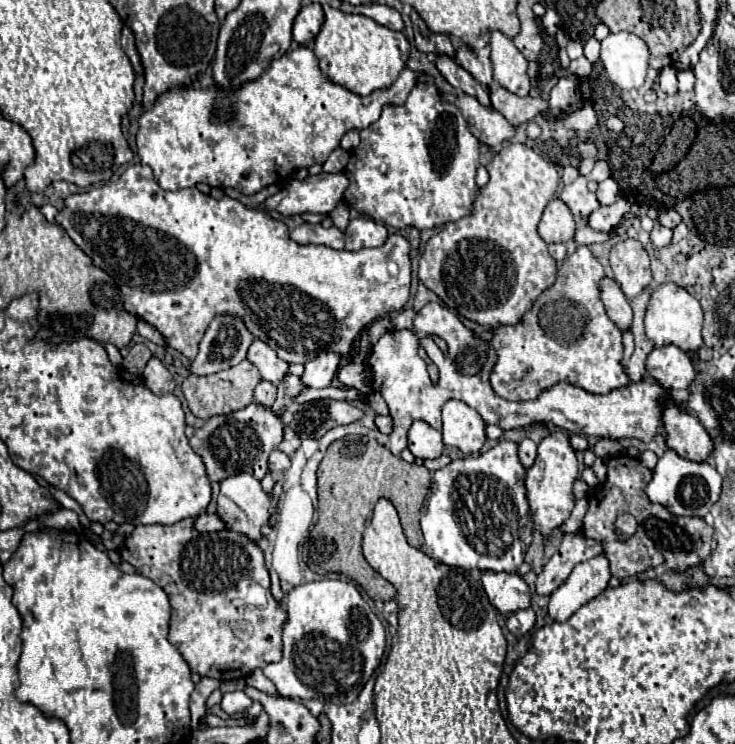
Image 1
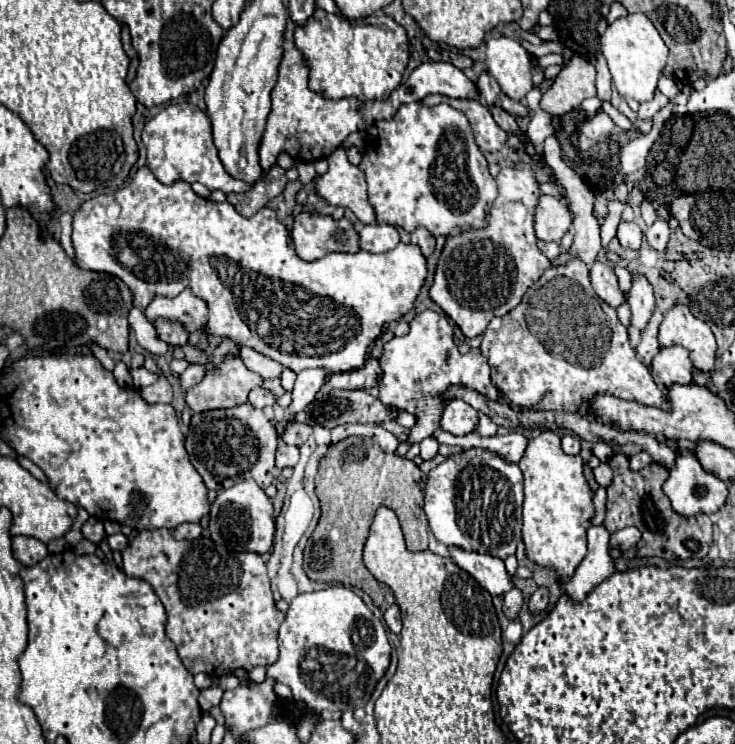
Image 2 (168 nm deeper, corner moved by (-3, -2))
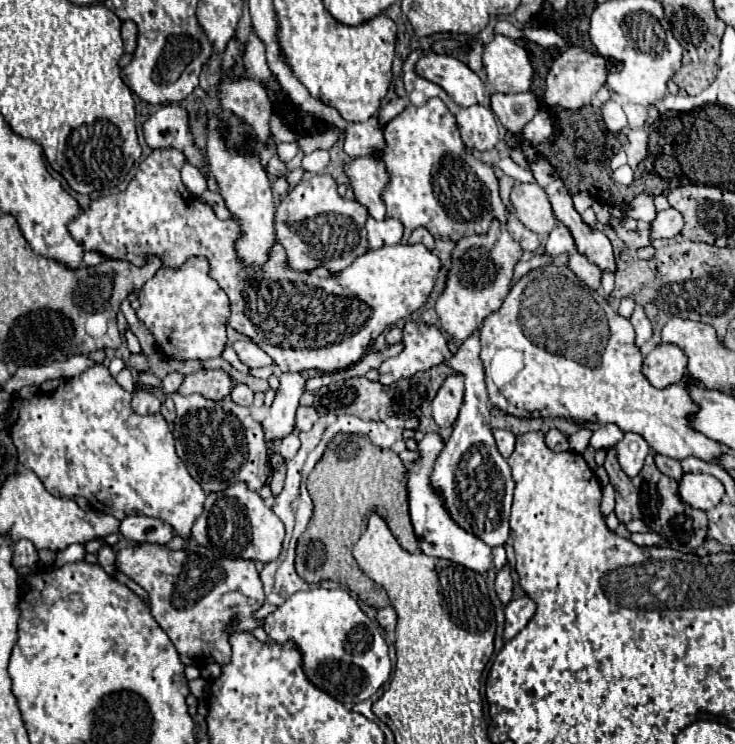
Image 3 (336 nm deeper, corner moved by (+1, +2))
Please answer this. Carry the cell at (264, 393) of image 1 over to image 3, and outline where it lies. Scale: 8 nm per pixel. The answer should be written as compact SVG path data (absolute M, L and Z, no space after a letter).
M235 385L233 393L231 393L231 399L237 403L237 405L251 405L253 403L253 391L247 387L247 385Z

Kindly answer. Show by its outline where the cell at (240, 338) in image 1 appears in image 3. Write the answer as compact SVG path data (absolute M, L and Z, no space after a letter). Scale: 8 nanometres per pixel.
M177 371L169 373L169 375L161 381L161 391L163 391L163 393L175 393L175 391L181 387L181 381L183 381L183 379L185 379L183 373L177 373Z

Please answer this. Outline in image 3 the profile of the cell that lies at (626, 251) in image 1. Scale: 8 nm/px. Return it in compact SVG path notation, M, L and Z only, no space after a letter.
M637 305L637 307L635 307L635 311L633 311L633 315L629 317L629 321L631 321L631 325L633 325L635 333L637 333L635 343L641 347L641 345L643 345L643 343L647 343L647 341L651 339L651 335L653 335L651 323L649 323L649 319L645 317L645 309L643 309L641 305Z

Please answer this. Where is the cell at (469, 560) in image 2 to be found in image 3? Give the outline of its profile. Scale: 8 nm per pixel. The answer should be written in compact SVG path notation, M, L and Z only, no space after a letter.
M427 433L423 437L423 441L417 443L419 445L419 471L407 471L407 489L409 489L409 513L411 513L411 521L413 521L413 529L415 529L415 535L417 535L417 541L419 541L419 547L425 555L431 555L431 557L443 557L443 559L449 559L453 563L461 563L465 565L467 569L473 569L481 575L485 575L491 565L493 565L493 555L491 555L491 547L487 547L481 539L477 539L475 535L463 531L447 513L447 509L443 507L443 501L441 497L431 489L429 485L429 475L431 475L431 467L433 467L433 461L437 459L439 451L443 449L443 441L437 433Z

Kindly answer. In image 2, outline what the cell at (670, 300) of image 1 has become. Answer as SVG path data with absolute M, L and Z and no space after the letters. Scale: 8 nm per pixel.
M675 305L665 313L659 327L659 343L661 347L687 347L693 365L703 373L713 373L717 369L717 343L713 331L703 321L695 319L683 305Z

